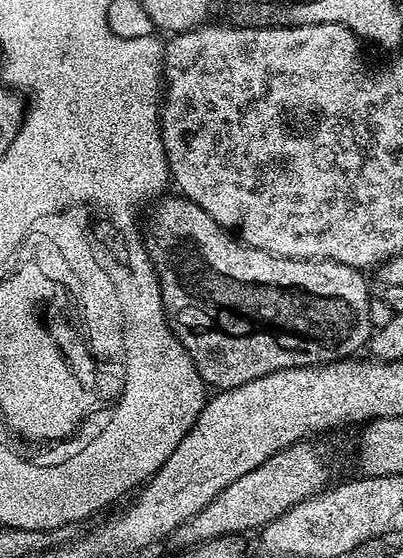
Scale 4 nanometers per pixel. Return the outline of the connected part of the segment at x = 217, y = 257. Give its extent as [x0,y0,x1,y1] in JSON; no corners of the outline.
[141,195,373,391]

